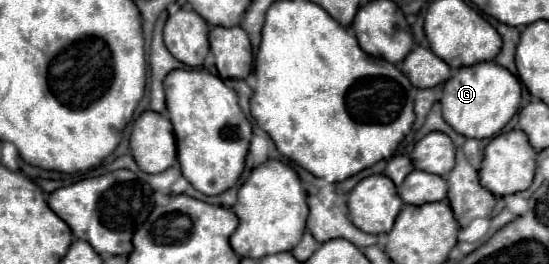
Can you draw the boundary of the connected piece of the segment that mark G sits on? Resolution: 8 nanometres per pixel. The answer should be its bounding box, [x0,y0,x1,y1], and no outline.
[440,61,522,139]

